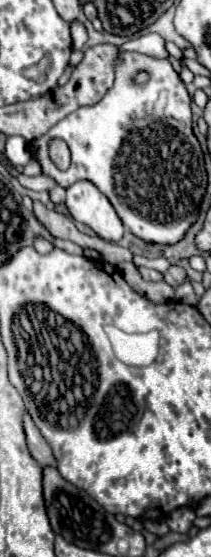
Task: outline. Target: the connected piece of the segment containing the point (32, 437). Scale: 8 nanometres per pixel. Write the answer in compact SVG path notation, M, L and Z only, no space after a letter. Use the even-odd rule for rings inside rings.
M25 415L23 425L25 425L27 445L29 445L29 451L31 451L33 459L35 459L41 467L57 467L57 461L55 461L55 457L53 457L51 445L45 441L45 437L41 435L41 431L37 429L37 425L31 421L29 415Z

